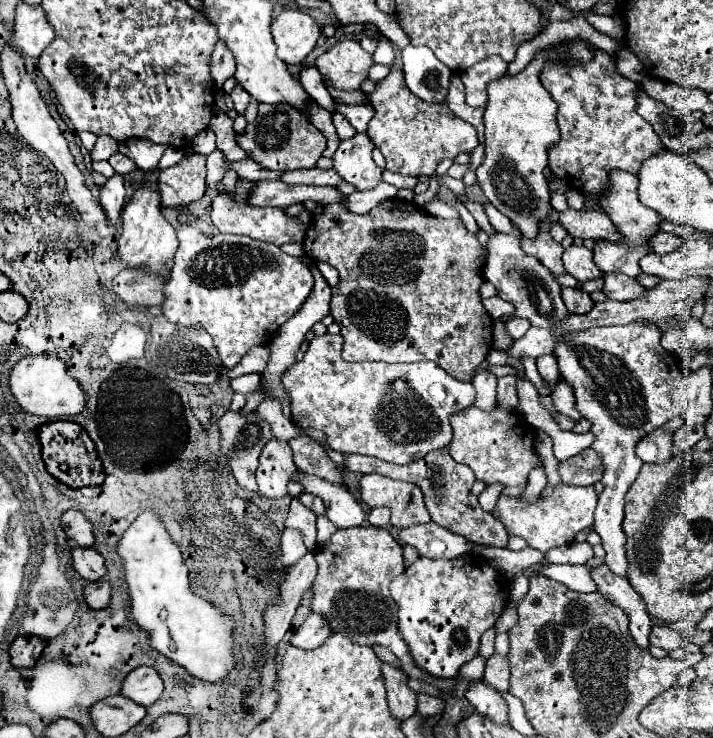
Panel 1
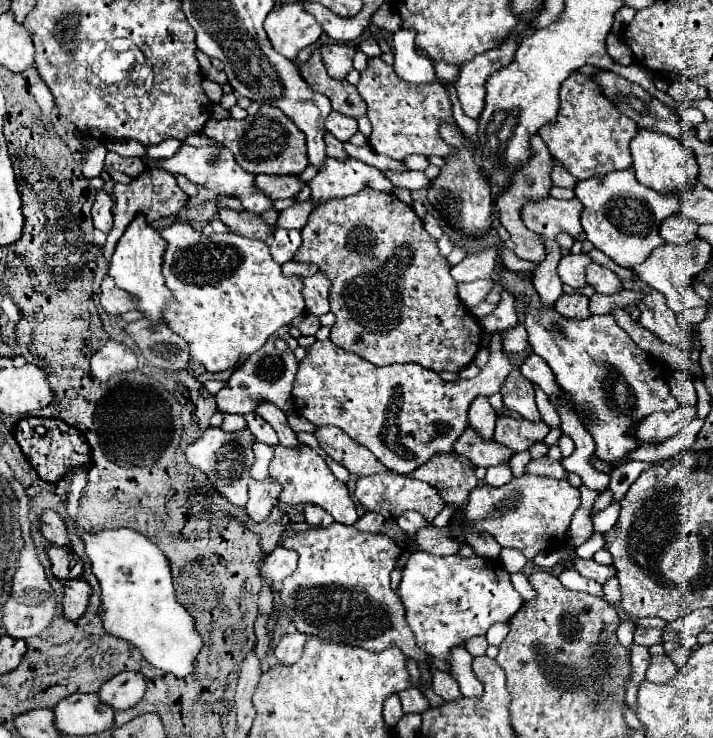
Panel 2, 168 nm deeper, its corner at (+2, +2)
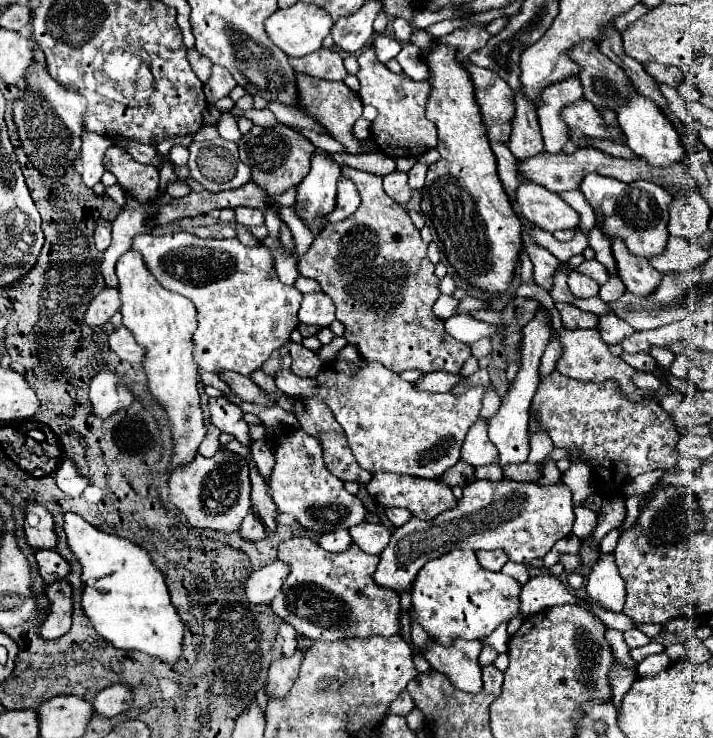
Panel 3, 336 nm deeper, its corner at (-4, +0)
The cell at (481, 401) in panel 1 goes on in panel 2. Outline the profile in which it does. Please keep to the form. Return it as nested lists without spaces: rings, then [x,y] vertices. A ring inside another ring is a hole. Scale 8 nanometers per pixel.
[[[476,396],[474,402],[470,404],[468,412],[468,424],[474,426],[484,438],[494,434],[494,422],[496,422],[496,412],[492,410],[488,398]]]

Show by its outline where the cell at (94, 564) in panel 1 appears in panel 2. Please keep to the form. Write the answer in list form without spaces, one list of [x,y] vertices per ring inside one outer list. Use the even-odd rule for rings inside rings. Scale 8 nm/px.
[[[52,546],[48,550],[48,558],[52,562],[52,574],[60,580],[74,580],[84,572],[82,558],[68,546]]]

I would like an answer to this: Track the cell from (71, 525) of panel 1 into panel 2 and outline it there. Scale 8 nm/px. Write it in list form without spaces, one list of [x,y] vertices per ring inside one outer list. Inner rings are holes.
[[[46,510],[46,512],[42,512],[40,520],[42,520],[42,534],[44,534],[52,544],[56,544],[56,546],[68,546],[68,544],[70,544],[66,524],[64,524],[64,520],[60,518],[58,512]]]

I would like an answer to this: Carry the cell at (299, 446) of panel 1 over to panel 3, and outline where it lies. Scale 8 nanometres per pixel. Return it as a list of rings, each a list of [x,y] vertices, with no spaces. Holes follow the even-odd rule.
[[[222,372],[218,374],[232,390],[236,396],[244,398],[244,400],[252,400],[252,402],[258,402],[258,404],[266,404],[270,406],[272,402],[264,400],[264,396],[260,396],[262,388],[258,388],[248,376],[238,376],[238,372]]]

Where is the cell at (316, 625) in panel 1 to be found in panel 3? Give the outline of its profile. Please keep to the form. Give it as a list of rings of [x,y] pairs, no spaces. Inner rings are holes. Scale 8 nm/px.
[[[296,652],[290,658],[278,658],[268,668],[268,680],[266,680],[266,696],[268,698],[284,698],[288,694],[288,688],[292,688],[298,668],[302,662],[302,652]]]

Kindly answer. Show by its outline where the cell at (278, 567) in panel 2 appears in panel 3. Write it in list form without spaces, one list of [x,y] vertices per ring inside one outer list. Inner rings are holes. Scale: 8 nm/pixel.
[[[278,560],[270,566],[252,572],[244,582],[244,592],[248,602],[270,604],[270,600],[280,592],[280,584],[284,584],[284,576],[288,576],[288,564],[280,564]]]

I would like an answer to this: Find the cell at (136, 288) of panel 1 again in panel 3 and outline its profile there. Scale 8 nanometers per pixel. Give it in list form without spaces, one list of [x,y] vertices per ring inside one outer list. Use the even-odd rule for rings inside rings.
[[[104,288],[88,306],[86,316],[84,316],[84,324],[96,328],[102,326],[110,320],[112,314],[116,314],[120,310],[120,294],[116,288]]]

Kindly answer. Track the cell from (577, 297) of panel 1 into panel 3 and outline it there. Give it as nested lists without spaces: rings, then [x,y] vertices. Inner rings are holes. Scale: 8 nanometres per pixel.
[[[558,302],[556,308],[560,310],[562,324],[568,330],[576,330],[576,328],[590,328],[590,330],[594,330],[598,326],[598,316],[592,314],[592,312],[582,312],[576,306],[562,304],[562,302]]]

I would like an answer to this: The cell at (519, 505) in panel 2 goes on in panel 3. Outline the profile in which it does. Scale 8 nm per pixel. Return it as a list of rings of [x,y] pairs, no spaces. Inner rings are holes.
[[[474,480],[464,488],[464,496],[458,500],[456,508],[442,512],[434,520],[418,520],[410,518],[404,526],[396,528],[388,546],[380,554],[380,564],[374,572],[374,582],[380,588],[390,588],[396,594],[408,592],[420,568],[454,548],[468,548],[468,550],[504,550],[512,562],[528,564],[534,558],[544,558],[552,546],[570,534],[574,524],[574,508],[572,508],[572,492],[568,486],[552,484],[540,486],[538,482],[512,482],[512,480]]]

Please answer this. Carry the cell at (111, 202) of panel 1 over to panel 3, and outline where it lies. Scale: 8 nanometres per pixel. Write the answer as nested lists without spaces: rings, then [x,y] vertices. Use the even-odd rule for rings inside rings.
[[[96,226],[96,230],[94,230],[94,244],[96,244],[98,252],[104,252],[108,248],[110,240],[112,240],[112,230],[106,228],[106,226]]]

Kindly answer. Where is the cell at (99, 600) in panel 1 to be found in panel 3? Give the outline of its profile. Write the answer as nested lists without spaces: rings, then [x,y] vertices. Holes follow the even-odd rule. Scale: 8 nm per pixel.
[[[58,580],[46,586],[46,596],[50,600],[50,612],[38,626],[38,636],[42,640],[54,640],[64,636],[72,624],[72,588],[66,580]]]

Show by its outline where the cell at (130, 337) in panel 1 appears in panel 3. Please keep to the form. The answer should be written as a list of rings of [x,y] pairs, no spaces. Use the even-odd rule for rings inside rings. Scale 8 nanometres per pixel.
[[[108,366],[102,368],[90,382],[90,404],[94,416],[100,420],[108,420],[118,410],[130,406],[134,396],[126,388],[124,380],[118,378]]]

